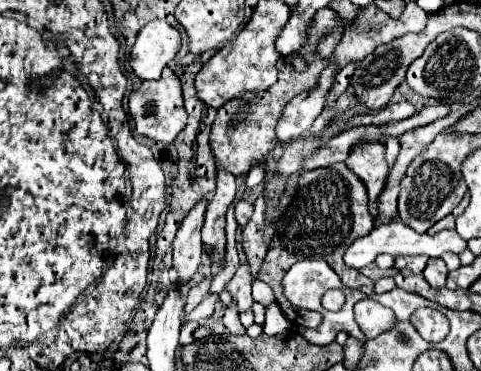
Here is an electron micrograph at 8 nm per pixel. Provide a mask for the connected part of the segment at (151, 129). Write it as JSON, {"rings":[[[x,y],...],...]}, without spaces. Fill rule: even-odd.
{"rings":[[[163,68],[163,74],[159,80],[141,82],[141,86],[137,90],[133,90],[129,96],[129,112],[135,120],[135,128],[141,136],[147,136],[147,138],[157,140],[157,142],[173,142],[177,138],[177,134],[187,124],[181,82],[175,76],[175,72],[169,68]]]}

